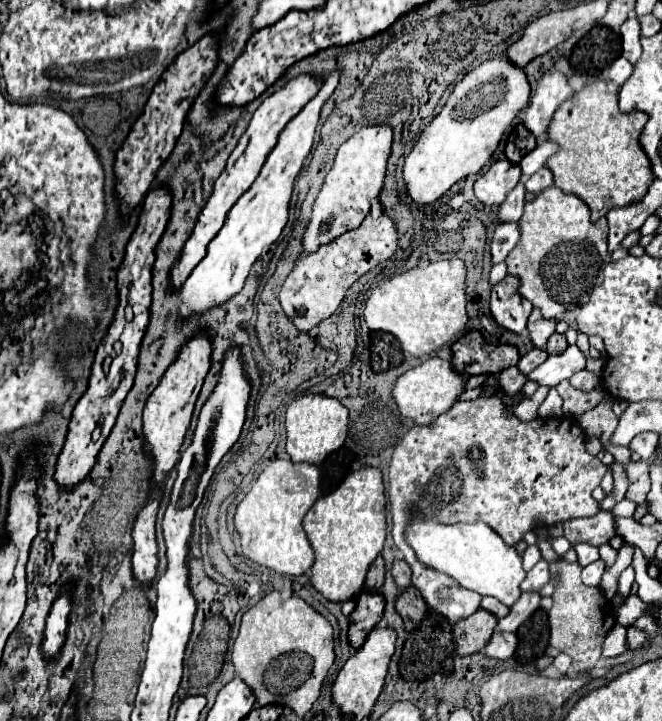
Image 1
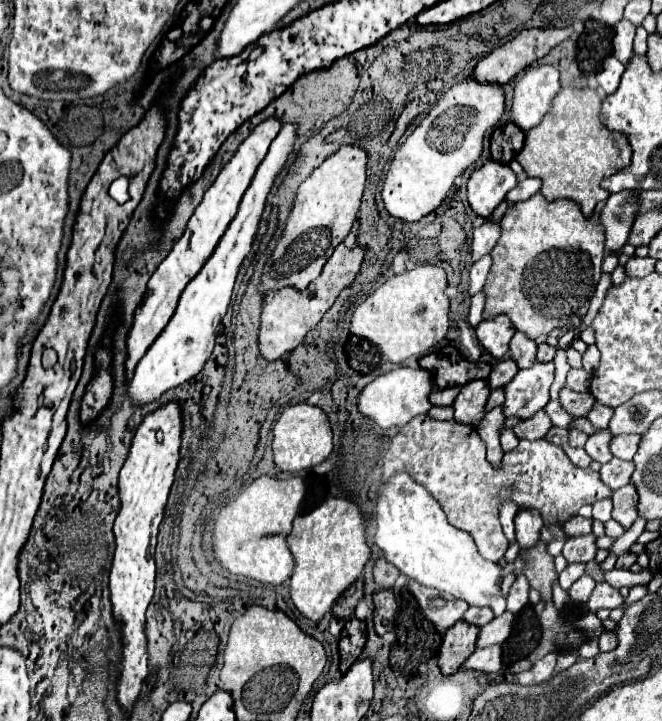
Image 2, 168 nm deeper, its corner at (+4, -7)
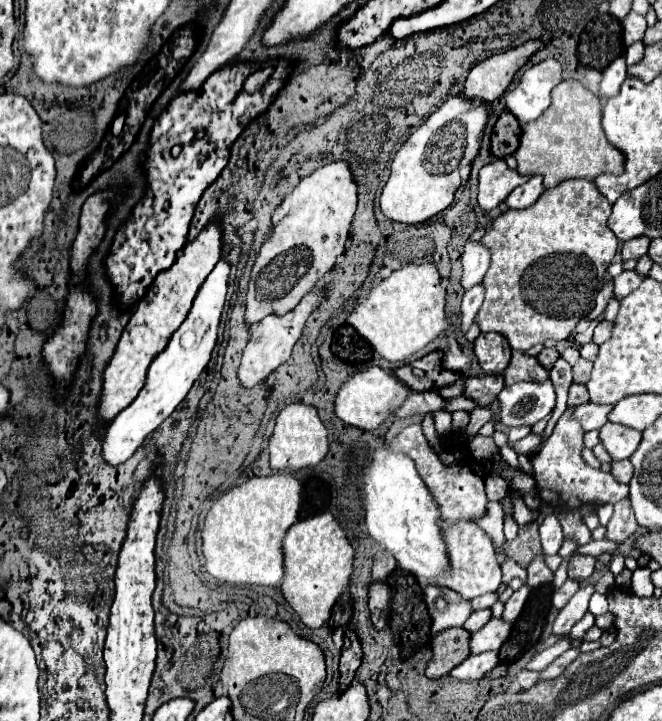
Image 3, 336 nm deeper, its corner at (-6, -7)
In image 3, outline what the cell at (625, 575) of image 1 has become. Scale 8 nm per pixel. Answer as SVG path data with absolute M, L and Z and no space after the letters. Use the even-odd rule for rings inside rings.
M594 594L592 598L590 598L590 608L588 608L594 616L600 616L600 614L606 614L608 612L608 600L606 600L606 596L604 594Z

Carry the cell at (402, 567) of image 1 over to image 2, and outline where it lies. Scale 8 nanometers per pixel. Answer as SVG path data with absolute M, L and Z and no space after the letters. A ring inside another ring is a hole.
M380 556L374 564L374 582L376 588L392 588L396 578L398 578L398 568L394 568L394 564L390 564L384 556Z

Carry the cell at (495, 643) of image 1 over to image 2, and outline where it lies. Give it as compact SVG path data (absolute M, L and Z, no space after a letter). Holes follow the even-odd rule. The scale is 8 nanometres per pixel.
M488 646L488 648L474 650L462 666L468 670L474 670L474 672L484 672L484 674L500 672L502 670L502 648Z

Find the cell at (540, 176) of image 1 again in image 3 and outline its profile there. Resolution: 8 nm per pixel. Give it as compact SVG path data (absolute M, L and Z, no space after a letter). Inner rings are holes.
M532 176L526 184L516 188L514 192L510 192L510 196L506 198L506 204L510 208L528 208L540 198L542 192L544 192L542 178L540 176Z

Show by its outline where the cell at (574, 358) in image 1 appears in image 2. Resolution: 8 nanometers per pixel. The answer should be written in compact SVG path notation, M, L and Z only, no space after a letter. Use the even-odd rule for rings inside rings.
M536 362L534 366L520 370L510 384L504 386L506 400L502 402L502 414L506 418L516 416L520 420L532 418L550 400L548 390L554 380L554 364Z

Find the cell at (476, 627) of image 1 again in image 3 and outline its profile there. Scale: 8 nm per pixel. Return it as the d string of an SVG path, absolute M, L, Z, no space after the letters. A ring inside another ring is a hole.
M448 628L432 640L432 660L426 668L428 678L442 678L470 656L470 632L464 628Z

